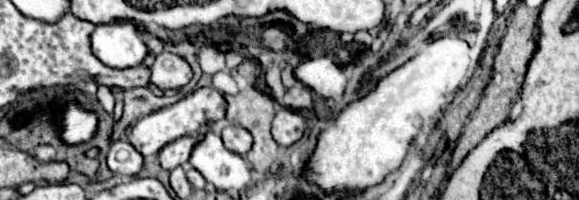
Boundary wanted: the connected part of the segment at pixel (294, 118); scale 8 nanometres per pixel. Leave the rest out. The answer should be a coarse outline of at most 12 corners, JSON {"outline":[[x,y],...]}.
{"outline":[[281,108],[271,134],[279,146],[295,144],[305,132],[301,114]]}

